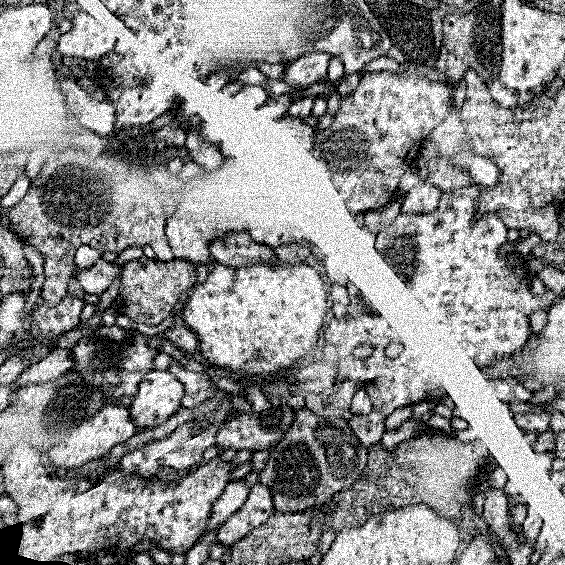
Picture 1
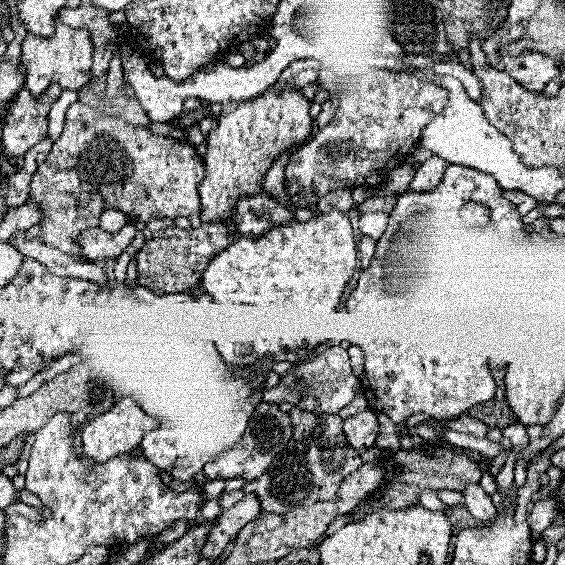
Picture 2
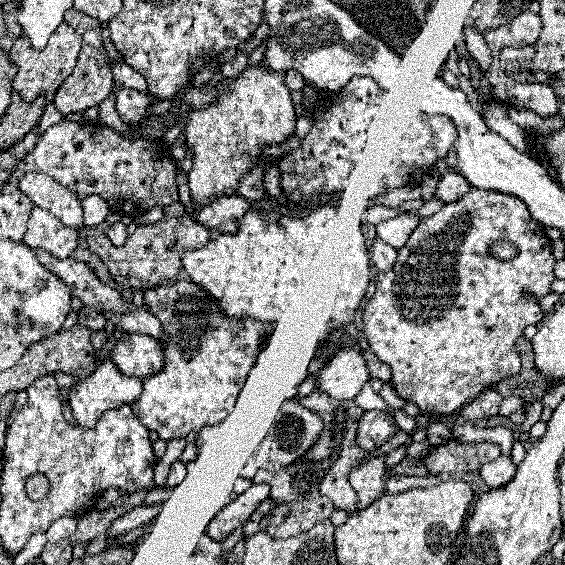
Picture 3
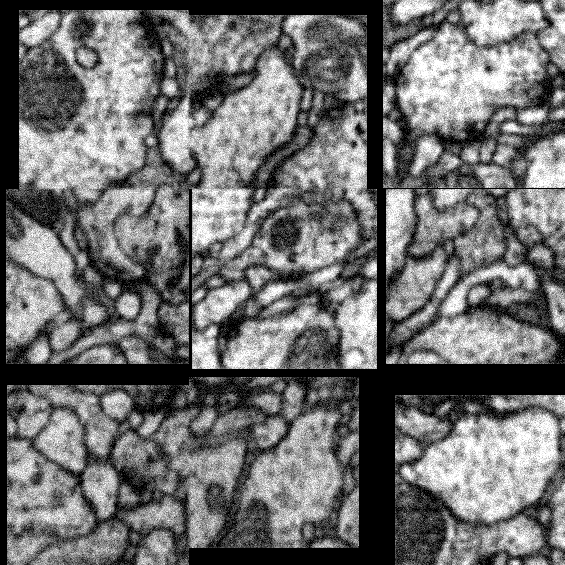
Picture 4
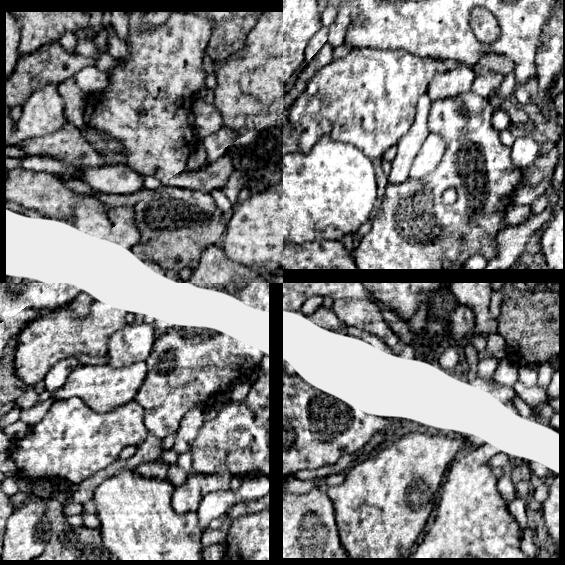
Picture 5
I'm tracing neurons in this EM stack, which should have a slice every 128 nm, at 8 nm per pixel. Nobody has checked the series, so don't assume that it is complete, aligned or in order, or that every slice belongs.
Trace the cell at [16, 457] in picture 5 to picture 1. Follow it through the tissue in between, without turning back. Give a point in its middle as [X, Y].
[99, 512]

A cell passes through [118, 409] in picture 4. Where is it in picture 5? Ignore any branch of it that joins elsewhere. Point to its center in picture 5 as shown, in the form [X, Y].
[109, 179]

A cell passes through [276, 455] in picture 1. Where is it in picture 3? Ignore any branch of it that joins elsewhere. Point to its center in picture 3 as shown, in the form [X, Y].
[324, 469]

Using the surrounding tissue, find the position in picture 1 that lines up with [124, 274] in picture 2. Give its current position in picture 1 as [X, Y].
[100, 298]

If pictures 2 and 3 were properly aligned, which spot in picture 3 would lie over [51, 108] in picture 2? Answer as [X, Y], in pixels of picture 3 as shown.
[35, 125]

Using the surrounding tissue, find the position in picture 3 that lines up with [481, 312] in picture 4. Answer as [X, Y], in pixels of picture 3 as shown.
[82, 129]

